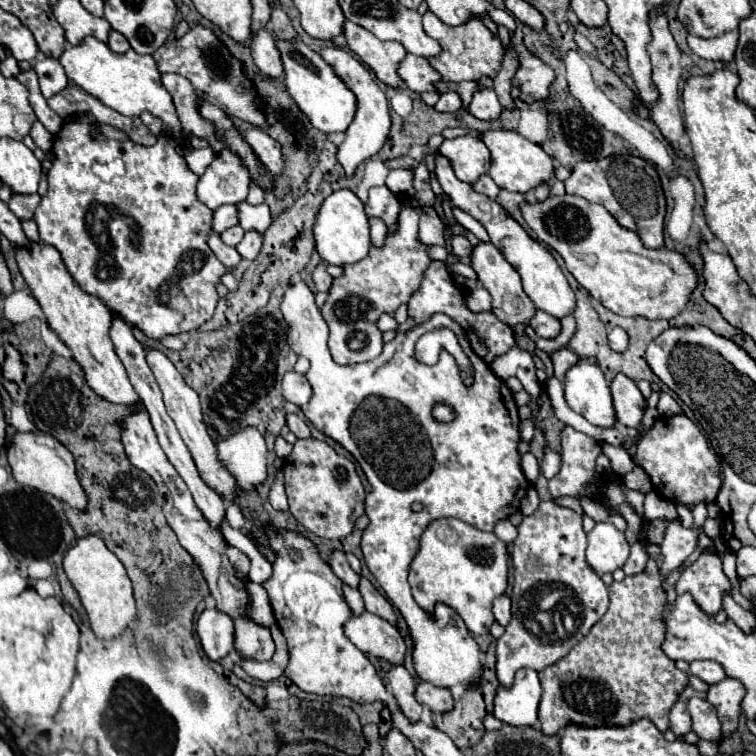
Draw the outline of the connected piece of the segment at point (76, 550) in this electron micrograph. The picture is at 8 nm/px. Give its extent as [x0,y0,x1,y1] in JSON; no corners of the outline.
[63,536,137,638]

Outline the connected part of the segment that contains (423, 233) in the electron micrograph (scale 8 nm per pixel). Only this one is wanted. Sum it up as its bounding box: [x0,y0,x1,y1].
[419,208,446,246]

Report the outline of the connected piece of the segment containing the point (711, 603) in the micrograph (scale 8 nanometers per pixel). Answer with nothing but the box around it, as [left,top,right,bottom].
[675,554,731,614]

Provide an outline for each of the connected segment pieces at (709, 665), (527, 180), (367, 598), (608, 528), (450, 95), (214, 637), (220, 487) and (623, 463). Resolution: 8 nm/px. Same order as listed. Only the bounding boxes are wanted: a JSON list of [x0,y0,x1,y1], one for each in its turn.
[[689,660,725,686],[481,130,553,192],[359,576,395,624],[585,522,629,576],[433,92,461,112],[197,610,233,660],[147,350,235,502],[601,444,633,476]]

